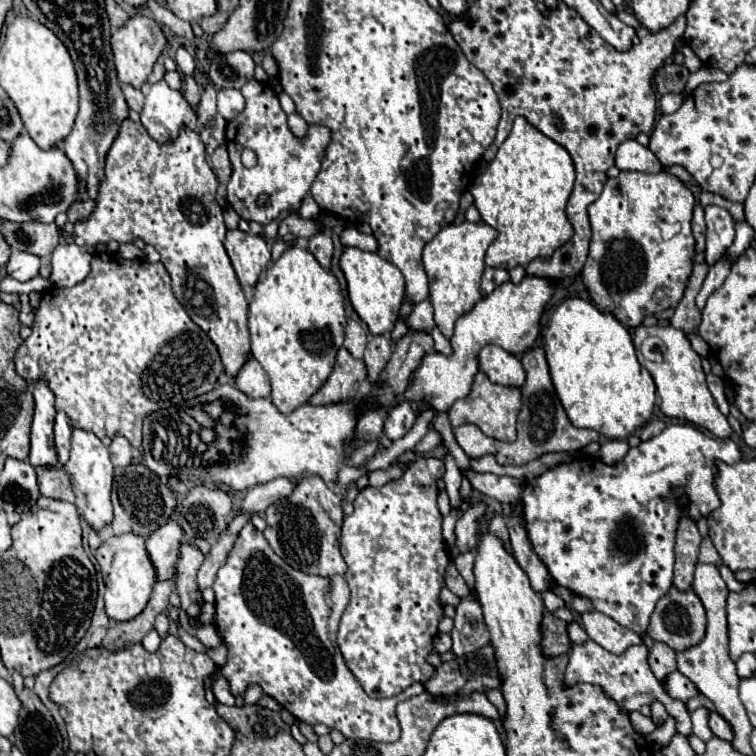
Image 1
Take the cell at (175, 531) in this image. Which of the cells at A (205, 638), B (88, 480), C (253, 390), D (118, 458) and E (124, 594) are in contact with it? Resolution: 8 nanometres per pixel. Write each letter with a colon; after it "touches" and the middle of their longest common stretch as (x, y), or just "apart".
A: apart
B: apart
C: apart
D: apart
E: touches (150, 560)

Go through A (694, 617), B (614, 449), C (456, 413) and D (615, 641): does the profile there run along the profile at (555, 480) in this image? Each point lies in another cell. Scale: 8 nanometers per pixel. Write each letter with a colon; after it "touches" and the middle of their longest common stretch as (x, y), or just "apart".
A: touches (654, 609)
B: touches (612, 464)
C: apart
D: touches (617, 622)

